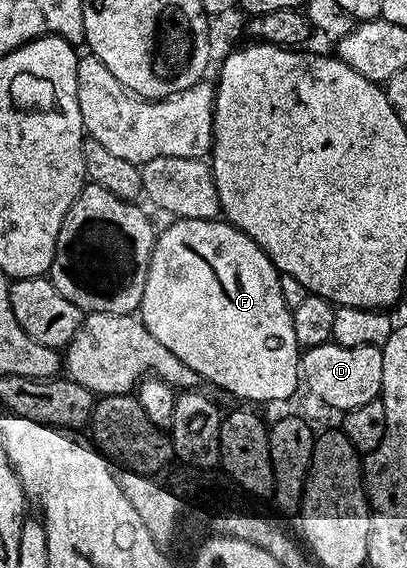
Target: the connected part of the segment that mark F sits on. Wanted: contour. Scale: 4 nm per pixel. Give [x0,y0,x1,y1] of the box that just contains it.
[139,217,302,402]

